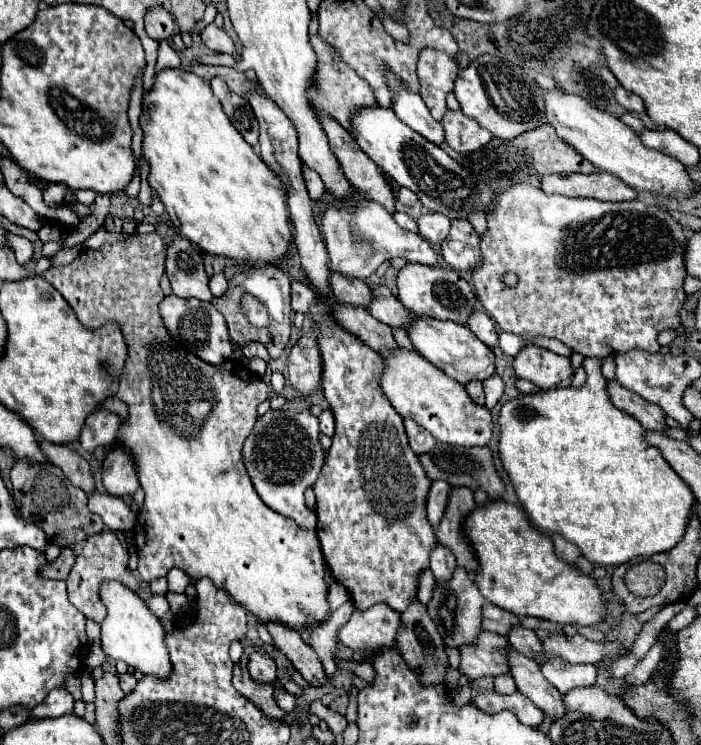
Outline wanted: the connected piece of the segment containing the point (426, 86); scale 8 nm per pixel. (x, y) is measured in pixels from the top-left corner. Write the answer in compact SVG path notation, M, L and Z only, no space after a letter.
M437 50L421 52L419 64L417 64L417 74L421 80L419 94L435 120L441 120L447 110L445 96L447 92L453 90L457 72L459 68L455 60L447 58L443 52L437 52Z

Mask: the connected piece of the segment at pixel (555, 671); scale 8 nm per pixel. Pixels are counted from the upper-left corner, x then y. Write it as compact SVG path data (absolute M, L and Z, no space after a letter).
M549 660L541 666L543 676L561 692L569 692L579 686L593 686L597 668L593 664L569 664L565 660Z

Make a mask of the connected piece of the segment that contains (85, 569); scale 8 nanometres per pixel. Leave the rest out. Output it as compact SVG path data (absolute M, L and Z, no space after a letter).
M111 530L99 532L97 536L91 536L83 548L83 552L77 556L77 564L73 566L73 572L69 574L67 590L69 590L69 600L73 606L77 606L87 618L93 618L97 624L101 624L105 616L105 606L99 600L99 586L103 580L123 580L131 590L137 590L139 580L127 570L127 550L119 542L117 534Z

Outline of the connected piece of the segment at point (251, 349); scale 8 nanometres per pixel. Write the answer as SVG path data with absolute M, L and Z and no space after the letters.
M247 342L241 350L243 350L243 354L245 354L245 358L247 358L247 360L251 360L251 358L255 358L255 356L259 356L259 358L263 358L263 360L269 360L269 356L267 356L267 352L265 352L265 346L263 346L263 344Z

